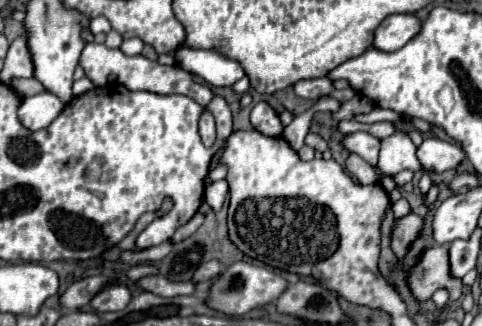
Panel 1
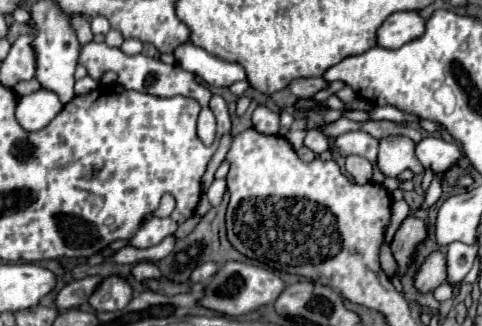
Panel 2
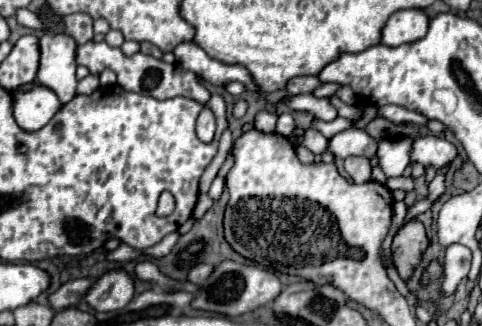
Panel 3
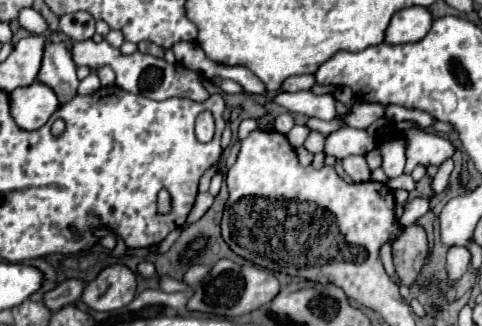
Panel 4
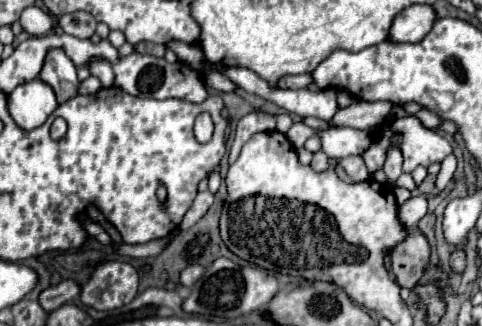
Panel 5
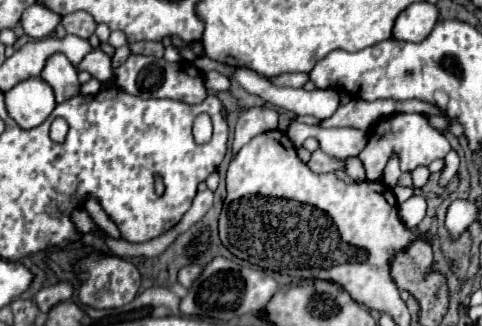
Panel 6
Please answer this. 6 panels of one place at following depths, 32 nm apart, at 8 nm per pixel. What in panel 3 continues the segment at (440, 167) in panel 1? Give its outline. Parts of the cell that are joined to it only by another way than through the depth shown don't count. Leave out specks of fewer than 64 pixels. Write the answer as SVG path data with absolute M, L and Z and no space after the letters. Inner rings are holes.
M426 134L412 140L412 164L418 162L422 166L442 168L444 164L452 162L456 154L456 146L452 146L446 138L440 136Z

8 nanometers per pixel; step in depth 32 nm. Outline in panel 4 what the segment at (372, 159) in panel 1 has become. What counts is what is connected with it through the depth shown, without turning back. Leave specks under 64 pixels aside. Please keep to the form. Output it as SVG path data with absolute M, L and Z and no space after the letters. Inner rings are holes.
M344 126L324 138L324 154L334 156L338 160L350 154L366 154L374 146L376 146L376 140L366 130L358 130L350 126Z

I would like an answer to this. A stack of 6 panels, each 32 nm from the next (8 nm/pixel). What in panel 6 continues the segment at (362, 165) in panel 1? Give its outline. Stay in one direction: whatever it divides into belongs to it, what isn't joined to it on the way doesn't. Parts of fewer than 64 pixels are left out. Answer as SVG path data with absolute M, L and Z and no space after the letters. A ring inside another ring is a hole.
M348 158L346 160L346 174L352 180L364 180L364 168L362 168L362 164L360 164L358 158Z

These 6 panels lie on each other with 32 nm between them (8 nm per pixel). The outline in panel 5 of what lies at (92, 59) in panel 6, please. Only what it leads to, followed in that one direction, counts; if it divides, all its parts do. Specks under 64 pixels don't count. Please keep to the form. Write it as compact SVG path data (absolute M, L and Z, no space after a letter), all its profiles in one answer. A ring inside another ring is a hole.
M94 58L94 60L90 60L88 64L84 64L90 72L92 72L92 76L96 76L100 82L102 82L102 86L112 86L114 84L114 72L112 72L112 66L108 64L108 60L104 60L104 58Z

